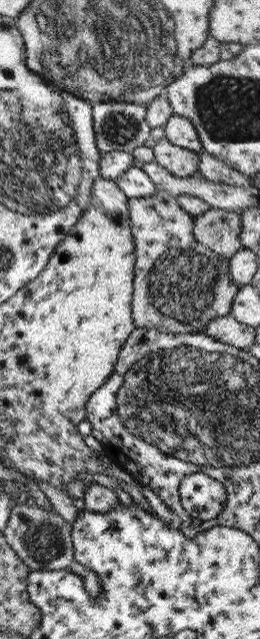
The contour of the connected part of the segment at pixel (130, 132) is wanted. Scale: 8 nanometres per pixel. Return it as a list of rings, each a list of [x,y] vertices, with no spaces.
[[[95,102],[92,107],[92,128],[94,141],[100,153],[125,151],[131,153],[134,148],[150,142],[149,126],[145,123],[146,107],[131,102]]]

